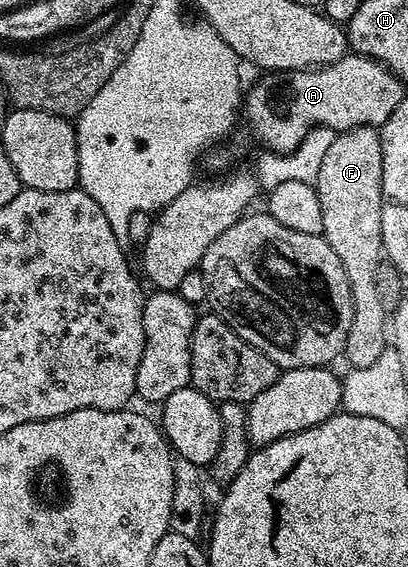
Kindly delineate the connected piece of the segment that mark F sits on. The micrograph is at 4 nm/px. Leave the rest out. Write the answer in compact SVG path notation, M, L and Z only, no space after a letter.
M357 125L354 129L347 129L341 132L338 132L336 136L333 138L333 142L327 147L327 155L323 155L323 164L319 166L319 175L317 176L315 182L315 188L317 190L317 194L319 195L319 208L323 210L323 231L321 232L321 236L324 237L325 242L331 247L331 251L335 251L335 255L339 255L339 263L343 263L343 271L347 271L347 283L351 287L351 303L353 304L353 314L351 315L351 331L347 331L347 339L345 340L345 351L343 354L344 360L349 360L348 363L352 368L362 369L363 367L371 367L371 363L375 363L375 359L379 359L379 355L383 355L383 351L387 347L387 341L385 341L385 323L387 324L387 310L383 307L383 303L381 302L381 298L379 296L379 291L375 284L375 271L382 265L383 263L383 250L381 248L381 244L383 243L383 235L381 234L381 192L383 191L383 147L381 146L381 135L380 132L372 125Z

